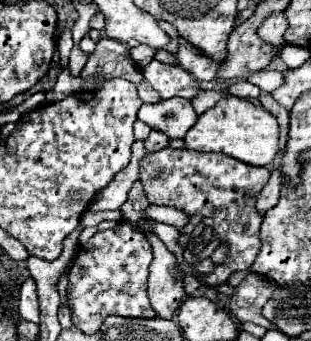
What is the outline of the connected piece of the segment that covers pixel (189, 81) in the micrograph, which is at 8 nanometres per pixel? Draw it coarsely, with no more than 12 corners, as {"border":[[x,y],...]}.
{"border":[[152,61],[142,73],[162,99],[192,99],[198,81],[178,65]]}

